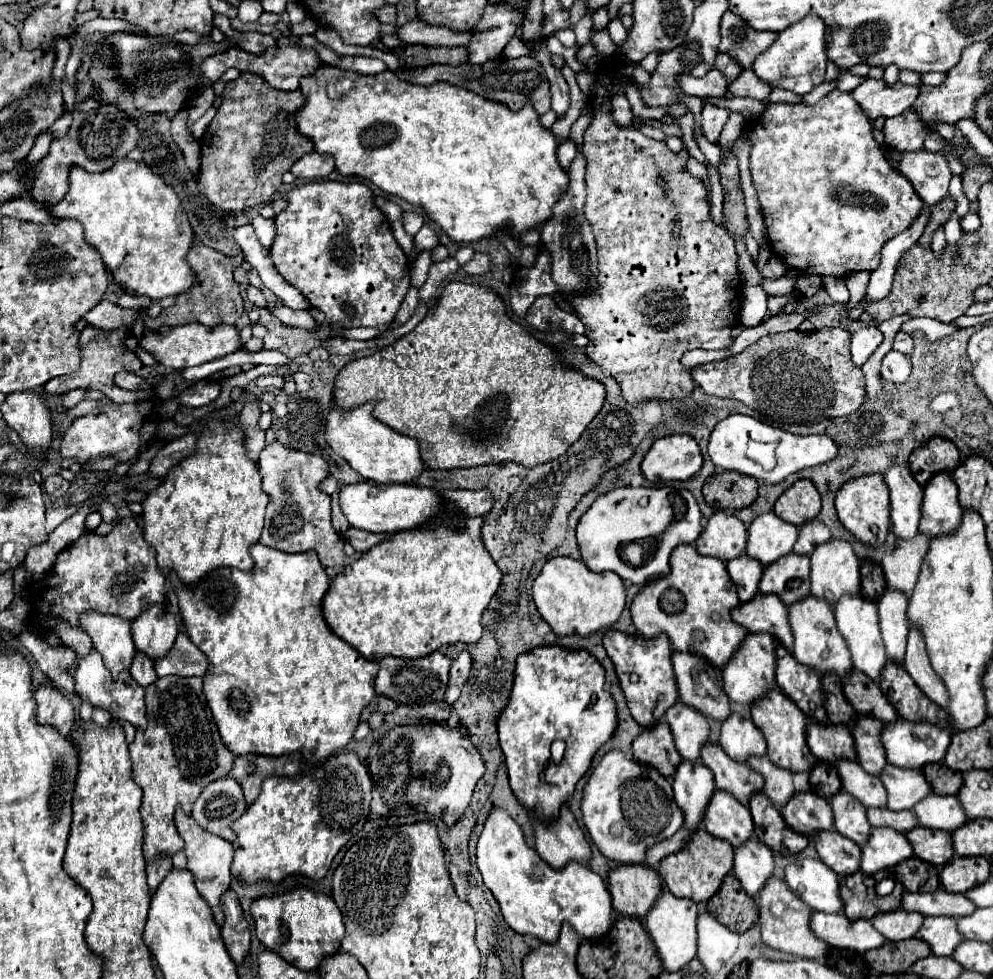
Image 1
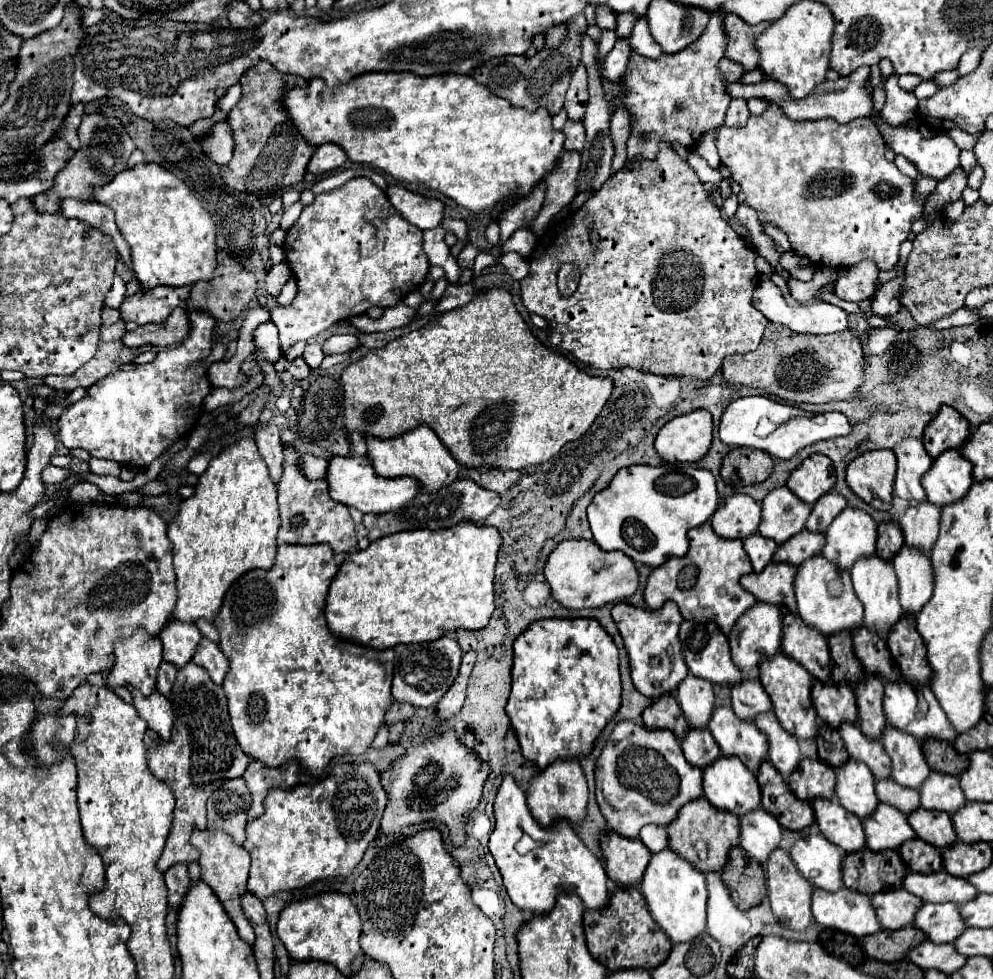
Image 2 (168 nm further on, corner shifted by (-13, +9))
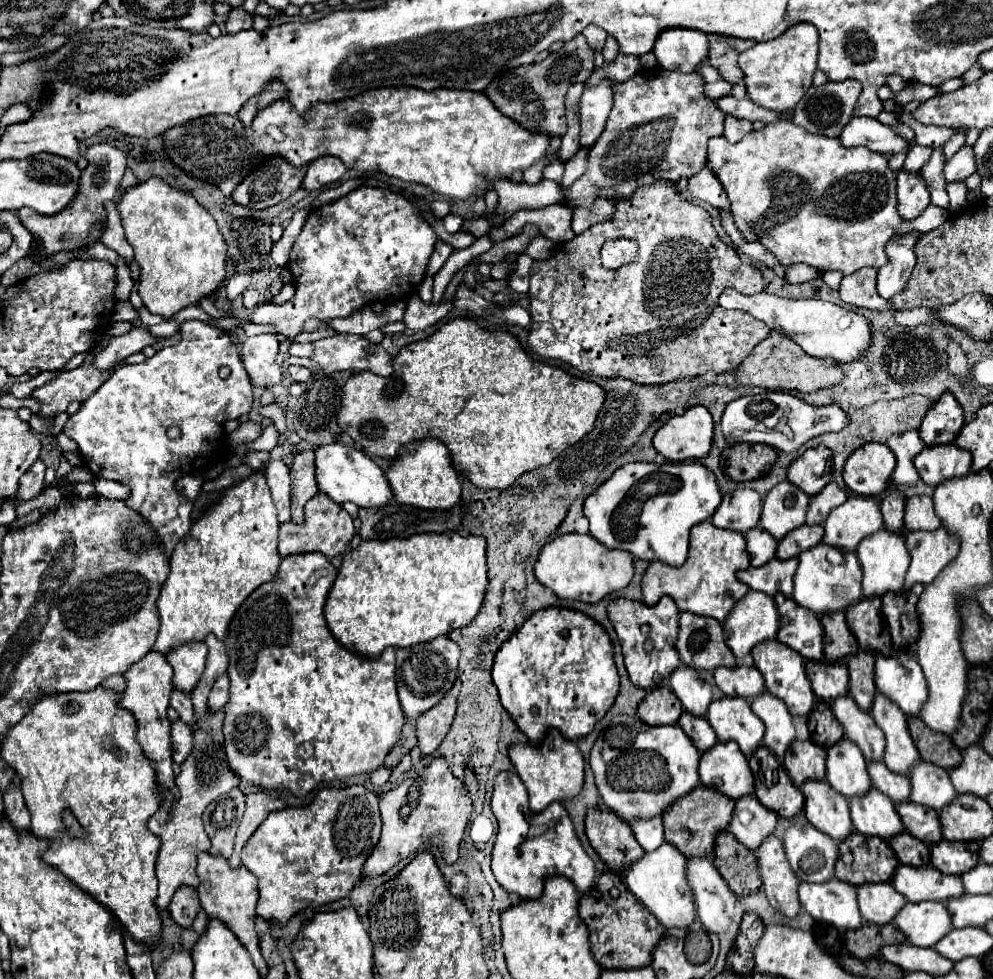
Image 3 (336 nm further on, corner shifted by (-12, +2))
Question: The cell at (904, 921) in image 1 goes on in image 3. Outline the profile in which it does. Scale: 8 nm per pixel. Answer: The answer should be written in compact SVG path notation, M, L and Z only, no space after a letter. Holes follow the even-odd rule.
M889 881L863 883L857 887L859 911L865 921L875 925L891 923L897 911L903 907L905 897L893 889Z

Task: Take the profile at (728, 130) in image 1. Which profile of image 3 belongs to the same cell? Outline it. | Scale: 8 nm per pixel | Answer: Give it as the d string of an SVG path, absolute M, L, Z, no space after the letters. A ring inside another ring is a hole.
M802 263L793 264L786 270L786 278L791 284L801 284L819 277L817 270Z

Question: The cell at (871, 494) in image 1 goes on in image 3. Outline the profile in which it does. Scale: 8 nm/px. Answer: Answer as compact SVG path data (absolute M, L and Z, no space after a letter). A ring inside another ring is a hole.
M867 443L845 461L843 481L857 495L881 495L889 485L893 467L895 455L885 443Z

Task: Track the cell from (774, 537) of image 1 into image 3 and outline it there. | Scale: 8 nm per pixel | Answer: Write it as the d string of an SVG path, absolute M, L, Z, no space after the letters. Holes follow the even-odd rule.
M781 481L765 495L759 525L777 541L781 541L789 531L805 523L807 505L807 493L795 489L795 485L791 485L789 481Z

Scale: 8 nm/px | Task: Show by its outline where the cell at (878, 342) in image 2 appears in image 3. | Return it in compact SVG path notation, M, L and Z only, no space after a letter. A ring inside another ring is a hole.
M725 289L719 297L719 305L727 309L743 309L751 313L755 319L763 321L769 329L779 331L791 341L795 341L807 355L811 357L831 357L835 361L855 361L863 353L863 349L871 343L869 321L855 311L843 309L835 303L821 299L783 299L777 295L769 295L765 291L757 295L741 295L735 289Z

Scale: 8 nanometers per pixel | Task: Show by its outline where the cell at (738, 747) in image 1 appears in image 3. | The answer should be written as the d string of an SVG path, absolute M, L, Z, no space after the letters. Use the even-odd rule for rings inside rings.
M737 665L735 669L719 667L713 671L713 677L715 677L717 687L725 695L731 695L731 697L741 695L745 699L753 699L761 695L765 689L763 675L759 673L759 669L753 669L747 665Z

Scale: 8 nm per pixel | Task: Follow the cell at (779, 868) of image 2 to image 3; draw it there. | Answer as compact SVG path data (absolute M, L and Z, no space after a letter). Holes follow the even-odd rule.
M775 835L765 837L755 855L759 861L763 891L771 901L771 907L787 917L795 917L801 907L797 897L799 881L787 863L783 841L777 839Z

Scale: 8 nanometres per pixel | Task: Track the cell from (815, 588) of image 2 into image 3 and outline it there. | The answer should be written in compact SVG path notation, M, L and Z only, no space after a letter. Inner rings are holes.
M819 543L813 549L807 549L799 555L799 567L797 573L793 577L795 581L795 591L793 591L793 599L819 613L835 613L835 611L845 611L851 603L857 603L863 593L861 593L861 569L859 569L859 559L855 557L855 553L847 553L845 555L845 563L843 565L831 565L827 561L827 551L829 547Z

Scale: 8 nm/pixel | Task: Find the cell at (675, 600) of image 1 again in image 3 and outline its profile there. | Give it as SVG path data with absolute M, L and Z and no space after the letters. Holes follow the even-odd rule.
M703 521L691 529L689 557L681 567L669 567L653 561L643 575L643 603L655 605L663 595L669 595L681 611L695 615L707 615L717 621L725 621L735 603L749 591L735 573L749 567L749 553L745 547L745 537L735 531L719 529L711 521Z

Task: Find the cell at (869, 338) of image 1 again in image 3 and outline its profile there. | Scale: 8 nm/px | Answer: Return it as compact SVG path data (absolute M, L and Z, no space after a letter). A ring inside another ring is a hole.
M911 231L907 233L907 237L895 237L895 241L887 245L889 263L883 265L877 273L877 291L881 297L891 299L907 285L907 279L911 277L911 271L917 261L913 249L917 245L919 235L919 231Z

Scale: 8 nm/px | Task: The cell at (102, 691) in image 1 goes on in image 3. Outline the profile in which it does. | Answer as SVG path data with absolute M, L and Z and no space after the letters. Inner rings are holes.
M175 721L171 725L171 741L173 741L172 760L174 763L181 764L191 755L191 749L193 749L191 729L187 725L183 727L183 721Z

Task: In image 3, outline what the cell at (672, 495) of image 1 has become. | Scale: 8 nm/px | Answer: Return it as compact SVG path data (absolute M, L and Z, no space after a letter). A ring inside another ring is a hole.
M625 463L605 483L601 483L583 505L589 519L591 535L609 549L625 549L645 561L663 561L667 565L683 565L689 551L689 531L693 525L709 519L721 503L721 493L713 471L701 463Z

